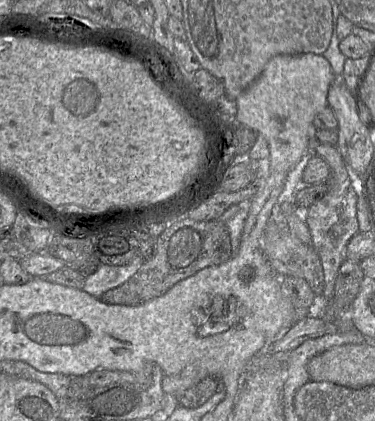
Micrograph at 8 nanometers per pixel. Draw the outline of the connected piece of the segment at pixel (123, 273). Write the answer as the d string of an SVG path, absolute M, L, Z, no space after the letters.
M141 258L122 266L100 264L98 269L86 277L83 291L100 298L106 291L118 287L130 279L144 264Z

